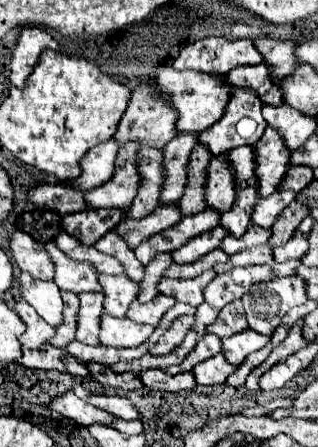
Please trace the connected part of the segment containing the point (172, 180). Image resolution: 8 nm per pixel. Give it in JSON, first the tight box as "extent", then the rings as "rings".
{"extent":[159,135,197,205],"rings":[[[177,135],[163,147],[163,191],[159,197],[161,205],[171,205],[181,199],[185,191],[185,163],[189,161],[189,151],[197,145],[197,135]]]}

